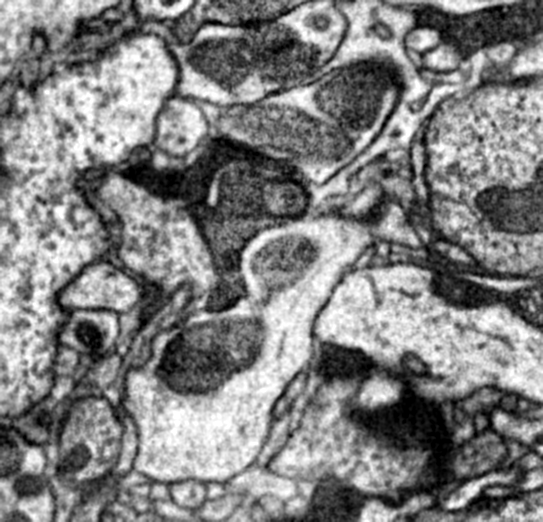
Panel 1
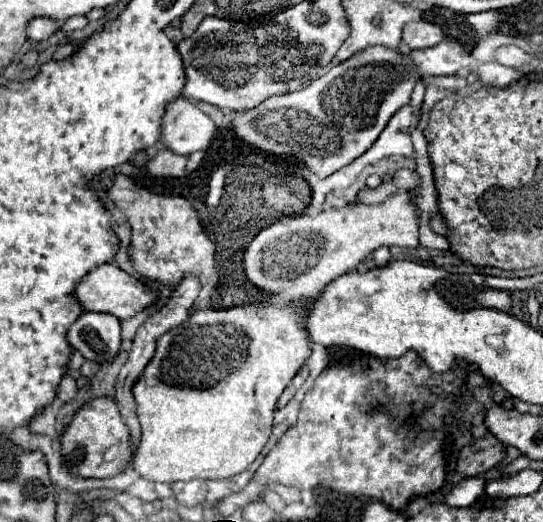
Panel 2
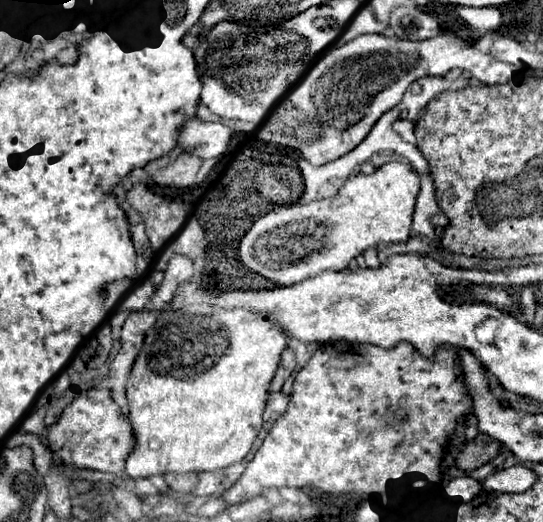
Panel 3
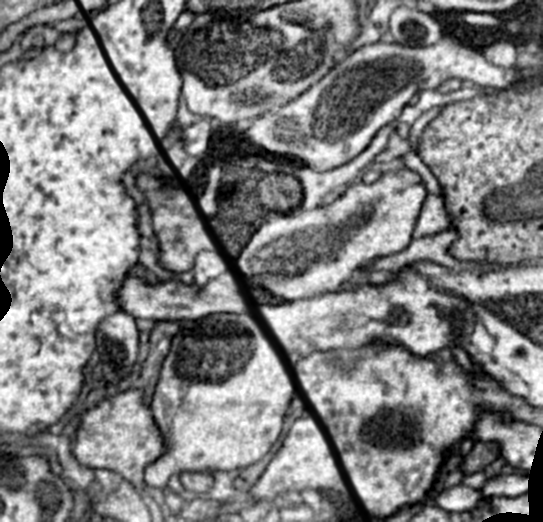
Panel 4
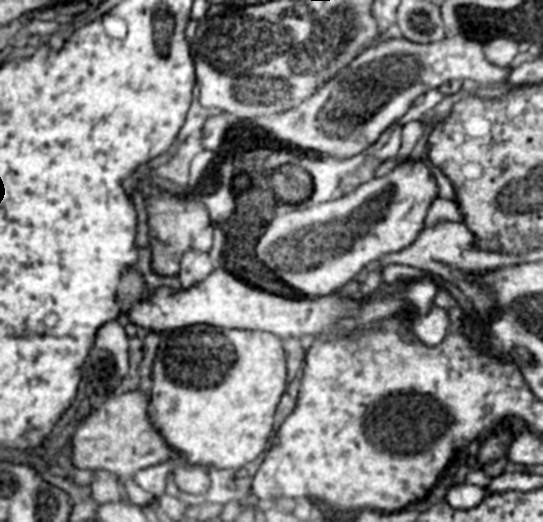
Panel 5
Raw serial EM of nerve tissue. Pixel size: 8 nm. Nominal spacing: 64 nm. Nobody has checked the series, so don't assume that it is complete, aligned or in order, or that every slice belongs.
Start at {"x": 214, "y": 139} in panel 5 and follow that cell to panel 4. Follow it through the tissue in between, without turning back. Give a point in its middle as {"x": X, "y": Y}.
{"x": 196, "y": 140}

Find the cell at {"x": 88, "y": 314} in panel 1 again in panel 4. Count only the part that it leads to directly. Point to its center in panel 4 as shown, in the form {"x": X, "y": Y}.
{"x": 117, "y": 337}

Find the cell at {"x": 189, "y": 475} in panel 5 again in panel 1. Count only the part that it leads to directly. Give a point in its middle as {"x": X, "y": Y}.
{"x": 189, "y": 494}

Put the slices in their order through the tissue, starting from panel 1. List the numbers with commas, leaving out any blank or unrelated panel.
1, 2, 3, 4, 5

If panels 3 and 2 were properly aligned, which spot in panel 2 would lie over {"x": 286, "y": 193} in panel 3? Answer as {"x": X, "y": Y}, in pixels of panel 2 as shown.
{"x": 295, "y": 199}

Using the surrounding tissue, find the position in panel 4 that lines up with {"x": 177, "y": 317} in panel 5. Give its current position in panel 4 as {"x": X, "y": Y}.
{"x": 193, "y": 309}

